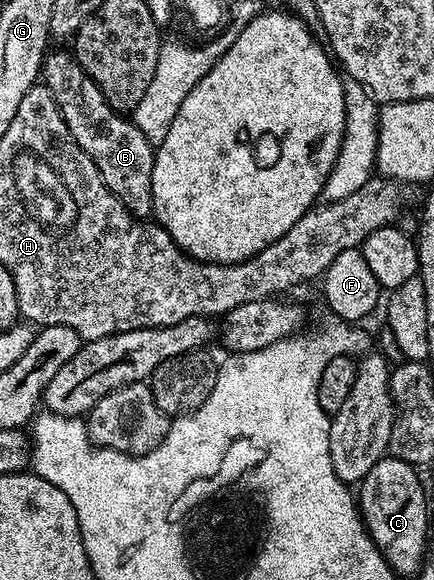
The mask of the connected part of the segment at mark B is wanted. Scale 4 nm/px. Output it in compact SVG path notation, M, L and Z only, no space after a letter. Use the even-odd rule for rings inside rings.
M71 50L54 51L44 61L43 86L50 89L74 141L78 141L90 161L94 161L110 193L122 201L135 219L147 220L152 215L152 174L156 160L153 143L142 137L131 118L108 104L102 89L98 89L98 85L85 73Z

